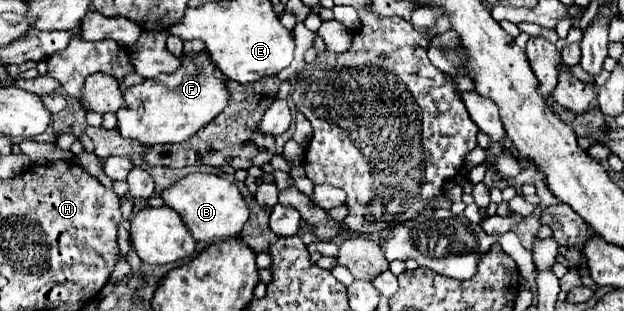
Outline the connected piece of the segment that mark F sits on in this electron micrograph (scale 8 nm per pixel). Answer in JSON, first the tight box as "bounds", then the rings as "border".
{"bounds":[116,51,228,147],"border":[[[206,51],[182,55],[180,61],[176,73],[162,73],[124,91],[126,107],[116,113],[118,131],[124,137],[148,147],[158,143],[182,143],[208,125],[228,105],[226,77],[218,71]]]}

